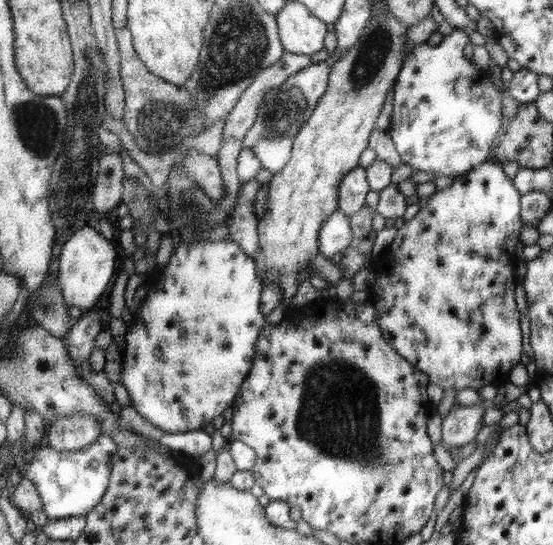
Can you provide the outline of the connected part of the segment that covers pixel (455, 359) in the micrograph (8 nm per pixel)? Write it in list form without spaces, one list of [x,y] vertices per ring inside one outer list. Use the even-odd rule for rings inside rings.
[[[500,161],[497,163],[485,162],[485,164],[477,166],[471,172],[458,176],[449,188],[436,191],[428,196],[429,200],[426,206],[420,208],[412,219],[405,221],[388,247],[384,258],[391,266],[390,273],[380,274],[378,282],[370,286],[370,303],[377,308],[378,322],[386,338],[389,339],[391,346],[394,346],[394,350],[397,350],[398,354],[402,355],[402,358],[408,359],[413,366],[424,372],[432,384],[436,384],[436,386],[440,386],[443,389],[479,389],[488,384],[504,385],[508,382],[508,372],[521,362],[522,353],[524,352],[521,347],[523,337],[520,328],[520,312],[518,312],[518,306],[514,302],[516,280],[514,280],[512,250],[516,246],[521,246],[519,236],[524,224],[521,219],[521,194],[517,188],[514,188],[514,185],[513,180],[502,172]]]

